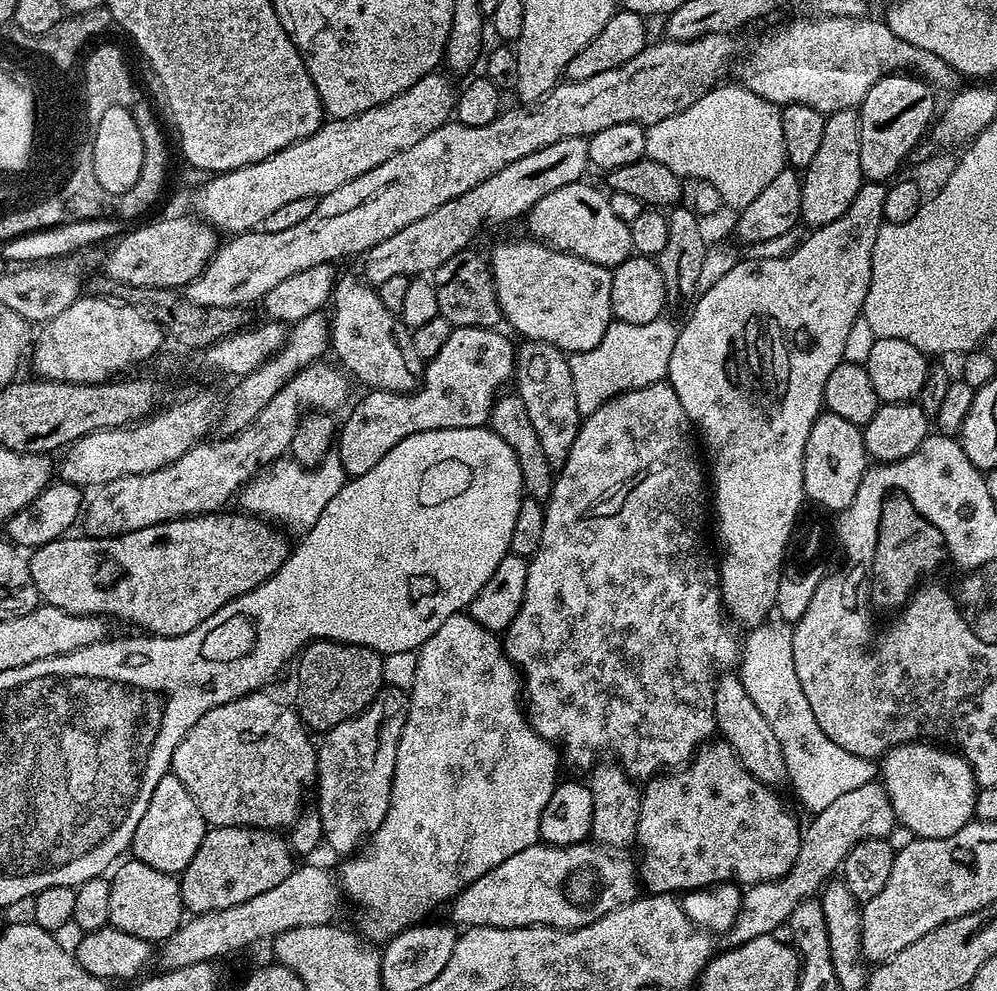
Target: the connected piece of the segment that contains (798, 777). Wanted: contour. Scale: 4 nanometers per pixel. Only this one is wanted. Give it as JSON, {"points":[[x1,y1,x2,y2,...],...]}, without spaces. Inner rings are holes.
{"points":[[772,618,749,627,747,632,738,661,740,681,754,706,758,706,762,718,770,722,770,730,774,730,774,738,778,738,778,746,782,746,782,758,788,771,787,783,792,784,808,814,826,810,826,806,832,805,850,789,875,781,878,772,873,761,850,754,850,750,842,750,842,746,826,738,822,726,818,726,818,718,814,718,814,710,810,710,810,702,794,670,792,628,785,621]]}

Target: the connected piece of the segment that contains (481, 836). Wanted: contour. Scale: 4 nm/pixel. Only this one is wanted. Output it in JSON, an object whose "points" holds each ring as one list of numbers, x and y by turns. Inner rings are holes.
{"points":[[467,614,451,616,426,638,426,642,416,652,418,658,418,670,414,674,414,682,408,696,408,717,403,728,400,729,400,741,398,742,398,754,394,762,394,778,390,790,390,806,386,810,386,818,382,826,372,833,370,842,365,843,355,854,349,855,348,860,338,871,338,883,343,895,348,896,356,904,361,904,368,911,368,916,360,920,359,931,369,941,387,942,400,932,411,928,413,924,427,921,439,904,447,905,463,888,470,886,482,874,494,870,506,858,514,858,518,850,526,850,532,844,540,840,540,823,542,822,542,810,546,810,546,802,550,802,550,794,554,794,561,775,562,757,557,745,552,741,542,738,528,722,525,705,522,703,522,676,515,664,508,658,504,651,501,637,497,633,486,630,474,618]]}

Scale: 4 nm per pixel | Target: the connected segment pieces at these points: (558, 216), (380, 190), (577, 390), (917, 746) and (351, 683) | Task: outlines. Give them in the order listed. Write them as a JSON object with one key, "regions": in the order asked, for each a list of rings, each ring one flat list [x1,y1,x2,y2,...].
{"regions":[[[588,182,567,184,554,194,546,194,526,213,528,220,527,235,533,240,541,241,559,252,569,252,586,262,594,262,598,266,613,270,620,263,626,262,633,255,630,242,629,224,622,222,614,210,610,210,610,202,605,193,591,188]],[[713,32,690,42,664,38,661,44,649,43,634,58,630,58,630,62,614,70,602,70,602,74,594,74,594,78,561,82,531,106,512,108,509,112,508,109,501,111,499,118,490,122,490,126,471,128,455,122,444,124,438,130,426,134,422,142,410,146,410,150,402,150,386,158,382,166,374,166,374,170,366,170,366,174,346,182,346,186,338,186,338,190,330,190,330,194,319,197,314,214,310,214,310,218,302,218,302,222,290,226,290,230,242,232,233,235,229,244,221,243,202,274,187,284,186,299,206,308,237,308,252,304,255,300,256,303,263,301,265,294,274,290,282,278,290,278,290,274,298,274,298,270,310,270,310,266,332,264,343,256,359,257,367,254,374,246,378,246,378,242,386,242,386,238,398,234,402,226,410,226,410,222,426,218,430,210,438,210,438,206,466,194,466,190,498,174,498,170,510,162,518,162,518,158,534,154,534,150,554,146,554,142,562,142,562,138,587,138,598,134,598,130,606,130,606,126,631,123,647,126,662,122,662,118,670,118,698,102,698,98,705,96,725,79,723,76,727,74,728,63,732,60,732,44,728,40,731,39,727,35]],[[659,318,641,325,613,319,602,342,594,350,574,352,568,356,570,374,574,378,574,398,578,402,581,417,589,416,598,406,622,392,661,383,667,377,670,354,674,354,674,342,678,331,677,321]],[[909,742,889,748,882,763,878,772,896,819,912,831,913,837,933,840,953,836,973,819,978,791,976,775,959,751,932,742]],[[313,640,312,643,304,645,294,667,296,667,294,707,300,713,300,718,305,725,312,730,317,728,317,733,320,734,366,710,366,706,370,706,370,702,380,693,380,689,385,687,384,656,375,652,373,648,357,644,343,644,337,640]]]}

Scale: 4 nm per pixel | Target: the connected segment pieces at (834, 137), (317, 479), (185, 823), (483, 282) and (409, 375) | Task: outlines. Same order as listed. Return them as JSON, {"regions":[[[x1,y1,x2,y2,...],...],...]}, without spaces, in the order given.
{"regions":[[[855,108,827,113,822,130,822,142,818,146,818,154,814,154,814,162,803,169,802,206,800,219,812,228,821,228,834,218,842,218,854,202,854,194,858,194,860,185,865,183,862,174,862,154,860,153,860,114]],[[330,454,317,468,304,468,291,458,281,458,263,474,257,475,255,479,244,485,243,511,267,518,272,522,279,522,285,529,307,530,314,526,314,522,318,522,322,510,326,510,326,502,330,502,330,498,334,498,334,494,342,490,344,483,346,483,346,473,339,455]],[[169,774,162,778,162,782,158,782,158,786,154,786,154,794,150,794,150,806,146,806,146,814,142,814,138,830,134,830,130,852,146,866,154,866,154,870,179,874,186,866,190,866,190,858,198,854,205,831,204,815,198,810,190,790,186,790,177,776]],[[465,250,454,254,454,258,446,258,446,262,431,273,434,294,438,294,439,316,446,318,453,328,496,328,501,323,502,313,494,290,492,269,485,257,483,260,472,251]],[[344,273,337,279,330,301,330,346,342,360,341,365,365,387,375,391,412,392,423,379,423,359,412,348,411,331,403,321,383,306,379,293,359,275]]]}

